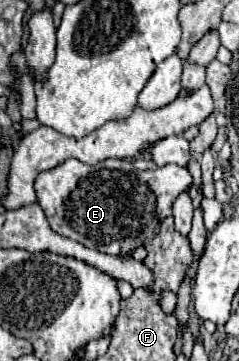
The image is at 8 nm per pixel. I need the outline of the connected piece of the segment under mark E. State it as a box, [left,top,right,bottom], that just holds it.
[34,159,192,255]

